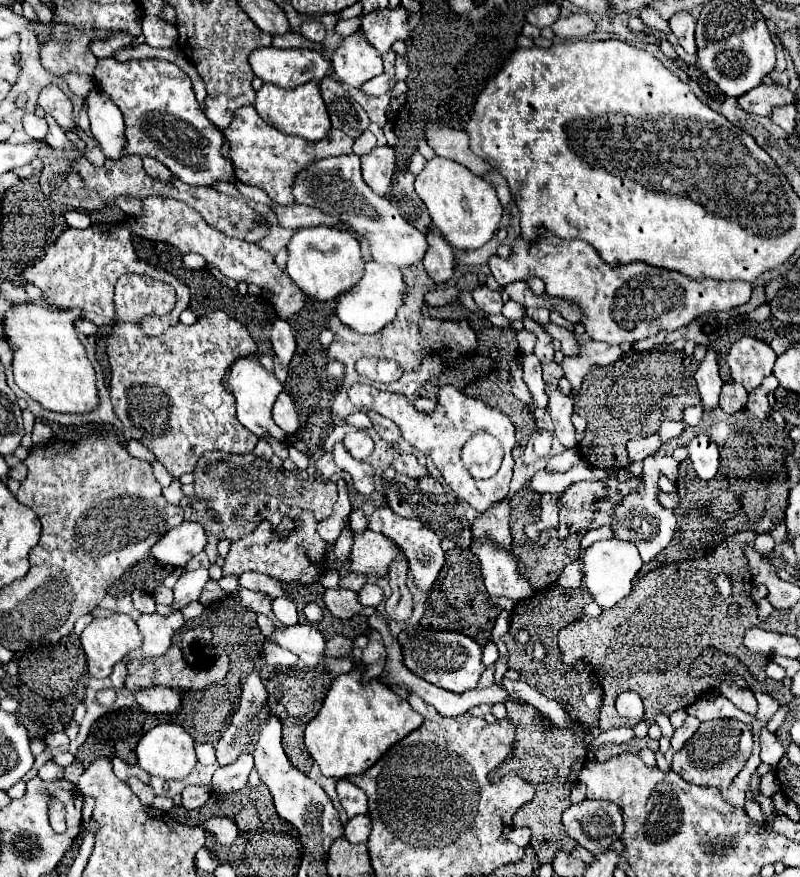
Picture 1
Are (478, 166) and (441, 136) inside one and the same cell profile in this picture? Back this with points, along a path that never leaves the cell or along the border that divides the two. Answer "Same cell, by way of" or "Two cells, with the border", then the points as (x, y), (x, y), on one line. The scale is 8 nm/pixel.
Same cell, by way of (459, 148)

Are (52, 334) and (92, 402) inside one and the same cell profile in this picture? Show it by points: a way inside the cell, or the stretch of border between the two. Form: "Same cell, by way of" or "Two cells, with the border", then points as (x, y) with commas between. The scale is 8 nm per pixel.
Same cell, by way of (76, 397)

